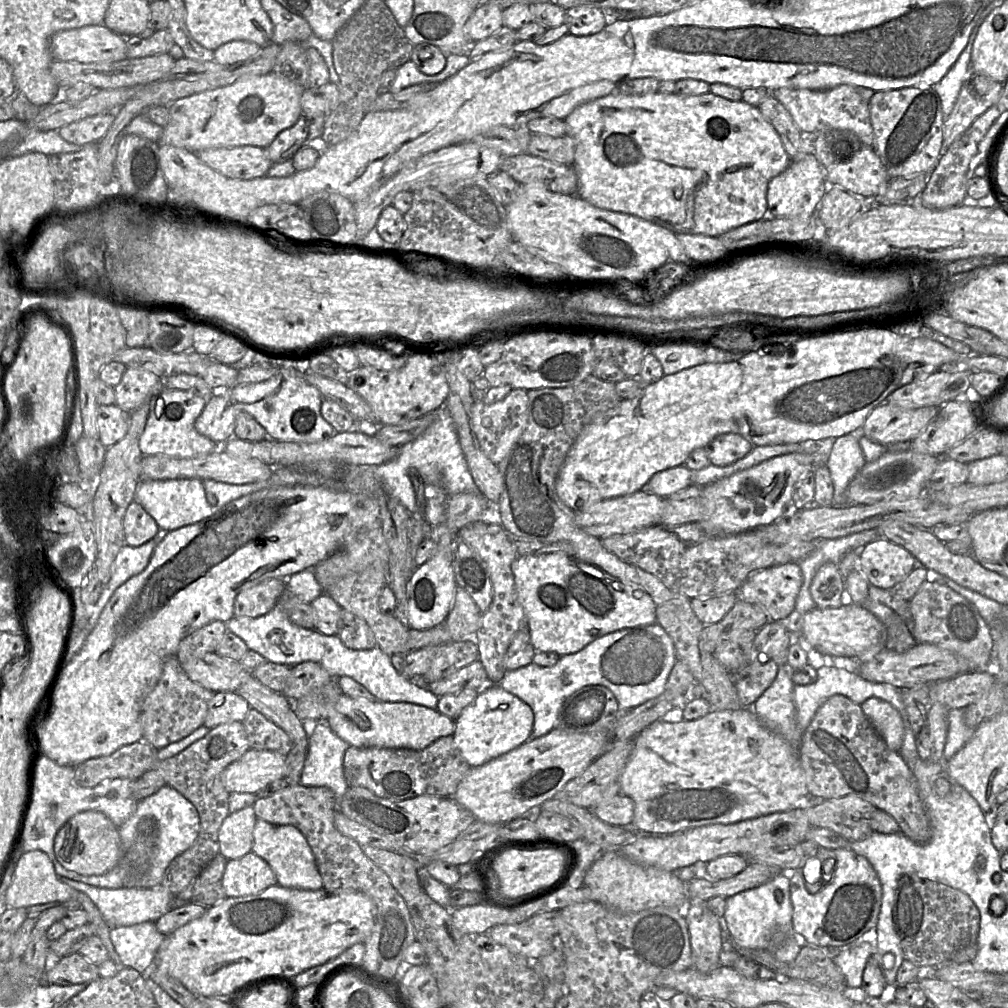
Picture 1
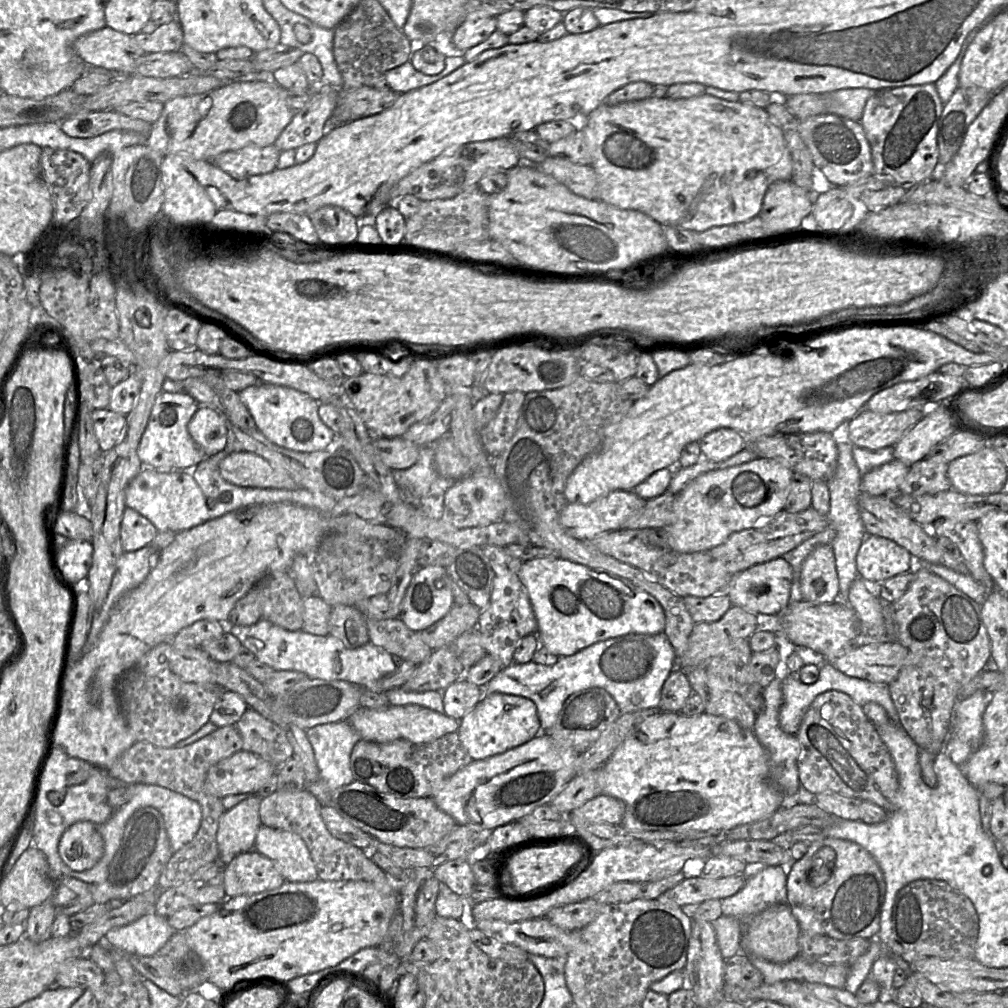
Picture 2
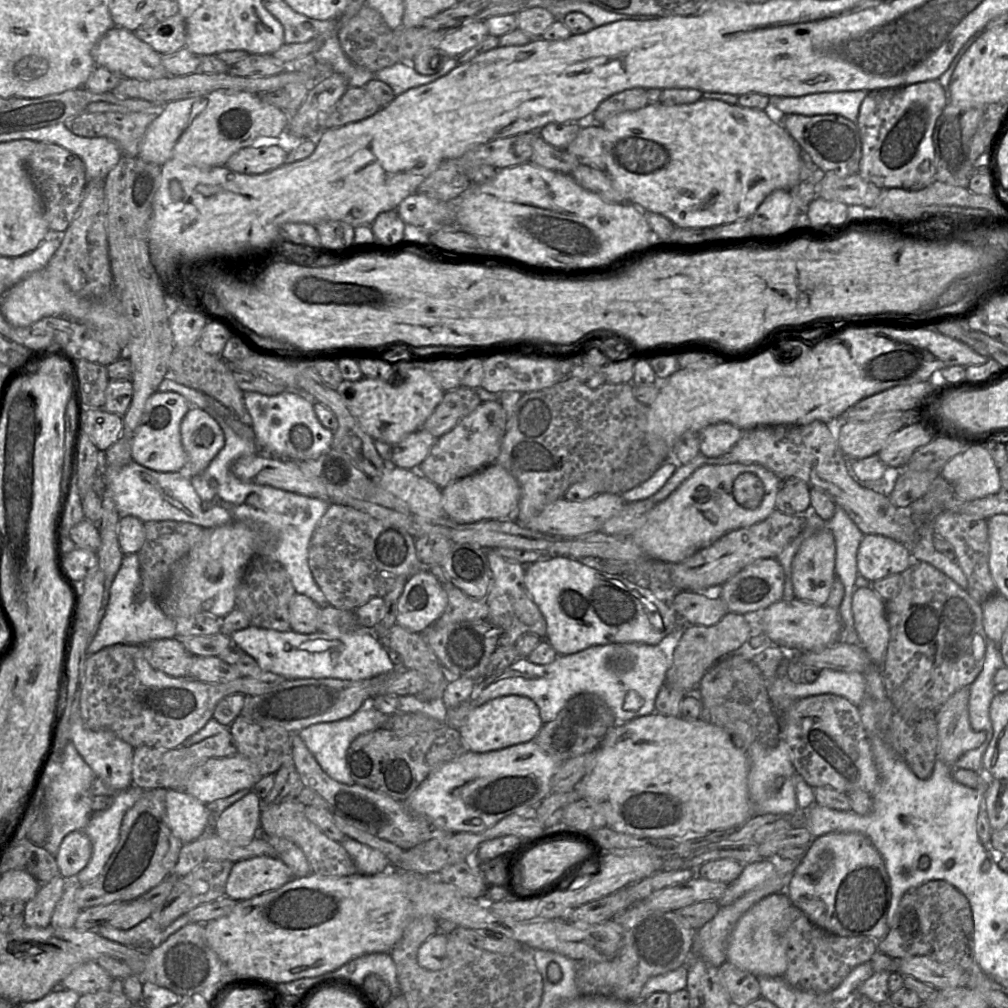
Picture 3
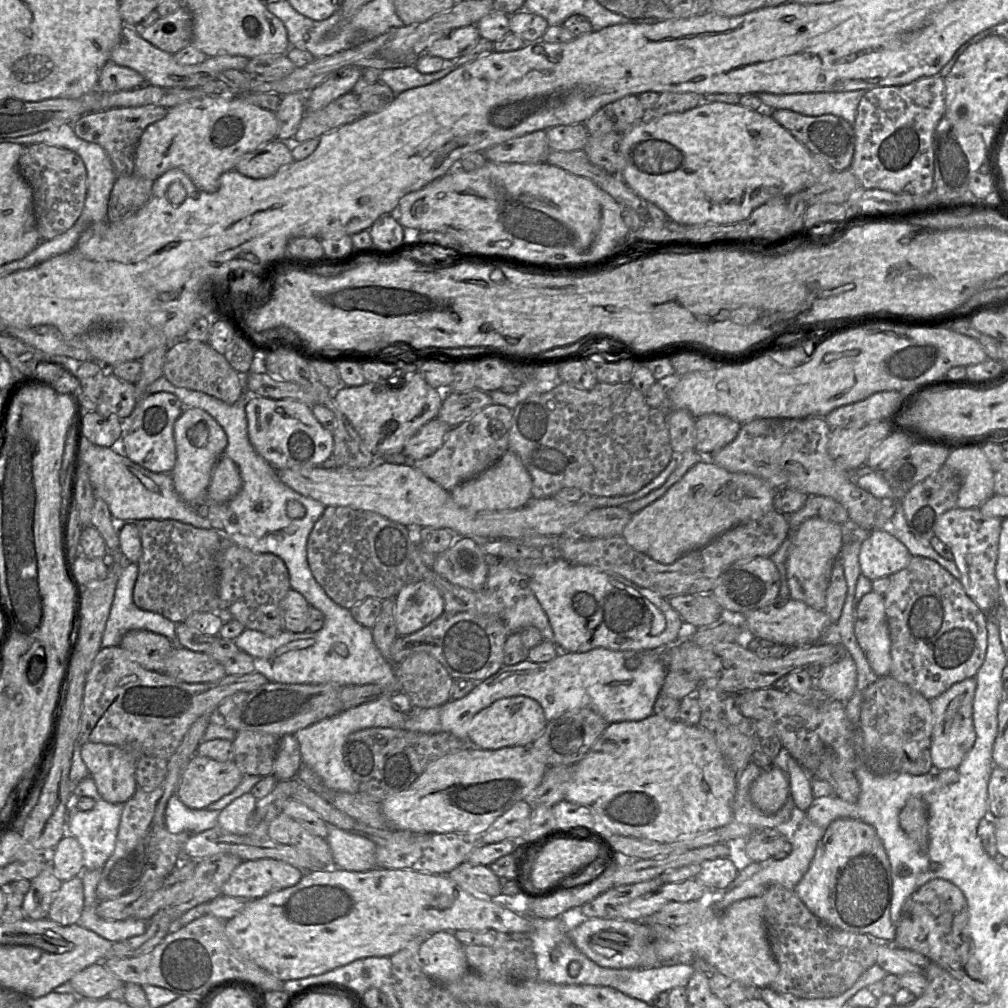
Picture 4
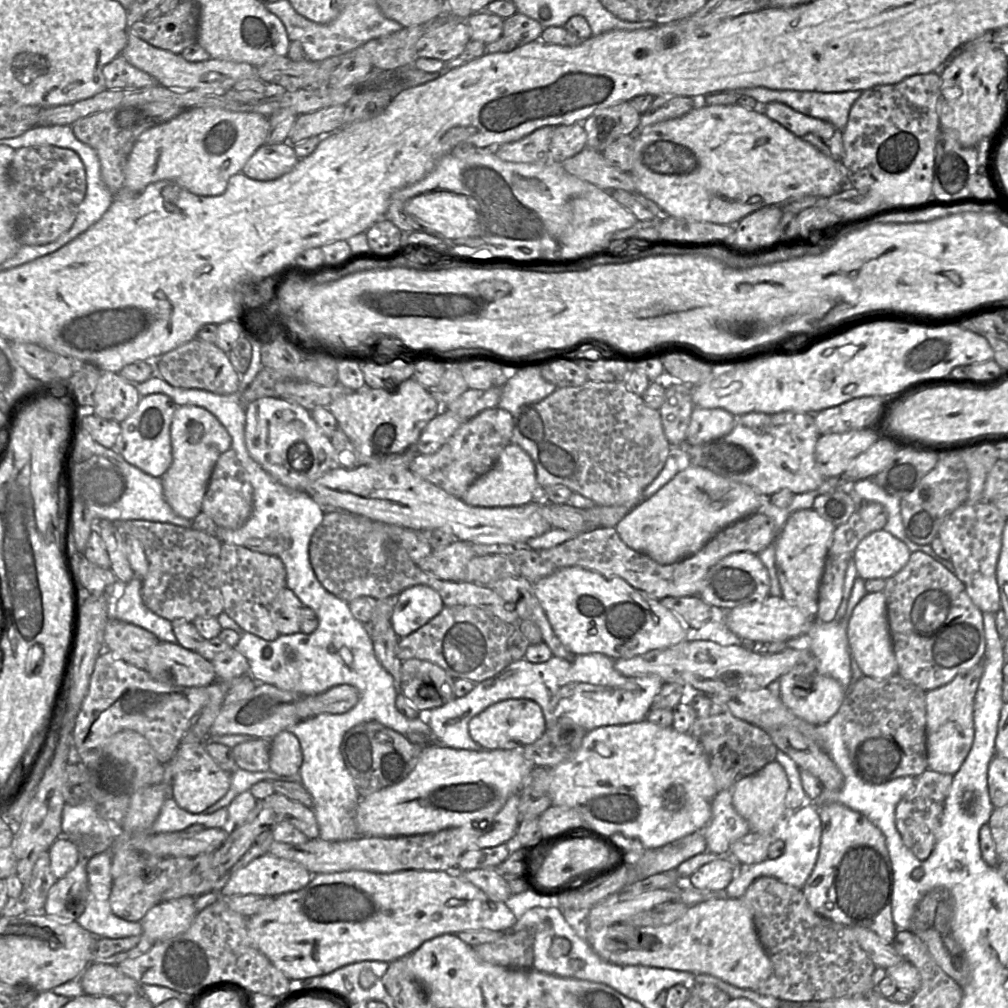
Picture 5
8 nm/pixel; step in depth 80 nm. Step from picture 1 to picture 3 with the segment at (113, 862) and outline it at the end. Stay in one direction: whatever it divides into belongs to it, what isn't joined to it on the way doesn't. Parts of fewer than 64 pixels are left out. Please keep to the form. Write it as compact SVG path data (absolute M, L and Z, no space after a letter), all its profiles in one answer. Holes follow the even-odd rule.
M83 830L67 834L55 856L60 876L65 880L74 880L74 877L86 867L91 855L92 844Z

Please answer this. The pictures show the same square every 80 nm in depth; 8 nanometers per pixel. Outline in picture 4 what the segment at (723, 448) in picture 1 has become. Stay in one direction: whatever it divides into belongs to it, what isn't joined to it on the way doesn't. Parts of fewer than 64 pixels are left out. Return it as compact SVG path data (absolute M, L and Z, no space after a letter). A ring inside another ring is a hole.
M706 414L696 418L695 427L695 450L714 454L736 438L741 424L725 415Z

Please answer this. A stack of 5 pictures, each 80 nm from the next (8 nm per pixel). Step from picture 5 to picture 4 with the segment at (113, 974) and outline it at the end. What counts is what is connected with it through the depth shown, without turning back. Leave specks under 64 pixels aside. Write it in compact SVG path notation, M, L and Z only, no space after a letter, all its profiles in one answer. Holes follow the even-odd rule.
M103 962L94 963L78 972L69 983L78 997L89 999L106 998L111 991L125 985Z

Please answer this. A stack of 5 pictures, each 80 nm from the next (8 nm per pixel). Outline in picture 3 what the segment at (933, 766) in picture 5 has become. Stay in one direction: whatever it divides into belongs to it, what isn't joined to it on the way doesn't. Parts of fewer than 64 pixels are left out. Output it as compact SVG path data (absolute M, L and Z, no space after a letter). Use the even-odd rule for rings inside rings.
M968 686L957 690L935 714L938 729L937 758L952 766L967 751L979 747L985 740L984 732L975 732L969 721L969 695Z

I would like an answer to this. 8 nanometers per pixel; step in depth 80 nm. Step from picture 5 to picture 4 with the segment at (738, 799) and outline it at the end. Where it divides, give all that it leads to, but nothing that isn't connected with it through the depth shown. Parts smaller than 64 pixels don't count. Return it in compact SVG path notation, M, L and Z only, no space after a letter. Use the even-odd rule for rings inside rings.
M776 766L764 768L750 787L750 799L767 814L777 812L790 794L787 774Z

